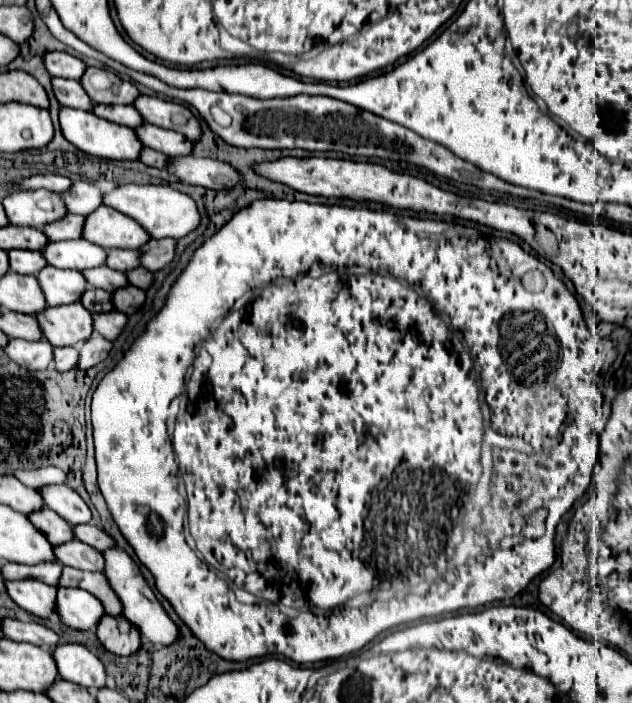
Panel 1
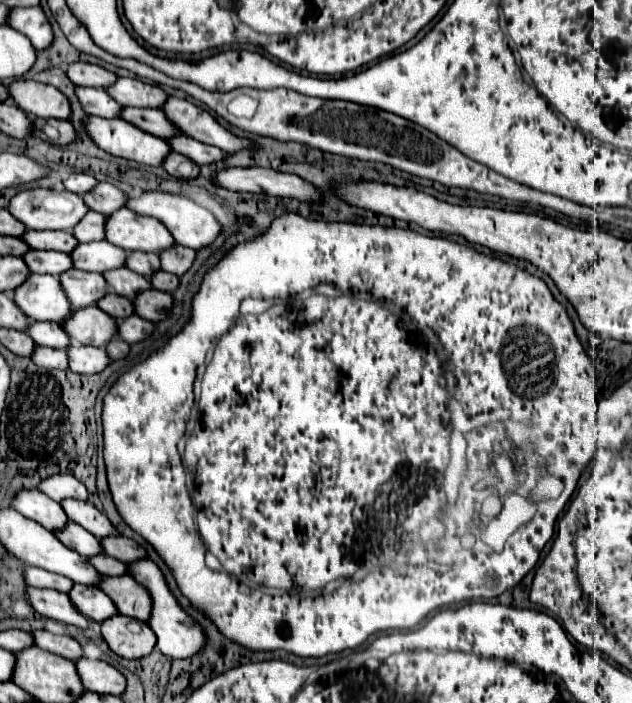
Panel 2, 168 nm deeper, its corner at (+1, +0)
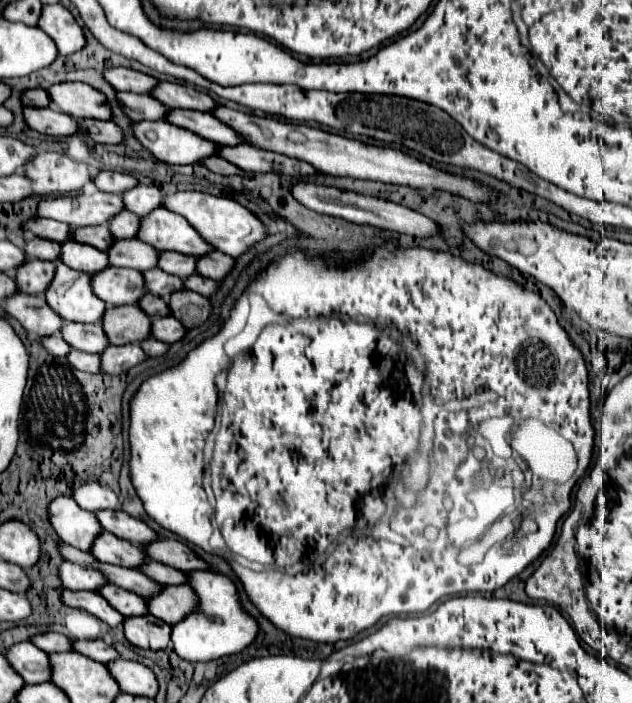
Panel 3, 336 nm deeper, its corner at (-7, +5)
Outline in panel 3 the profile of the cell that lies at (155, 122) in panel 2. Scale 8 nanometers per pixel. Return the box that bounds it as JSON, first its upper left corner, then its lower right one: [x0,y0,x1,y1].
[165,109,243,145]

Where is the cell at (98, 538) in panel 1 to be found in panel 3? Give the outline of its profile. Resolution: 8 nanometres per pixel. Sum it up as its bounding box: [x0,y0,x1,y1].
[143,539,207,571]

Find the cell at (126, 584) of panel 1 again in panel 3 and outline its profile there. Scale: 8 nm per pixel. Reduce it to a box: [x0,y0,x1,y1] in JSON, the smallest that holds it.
[171,571,257,663]

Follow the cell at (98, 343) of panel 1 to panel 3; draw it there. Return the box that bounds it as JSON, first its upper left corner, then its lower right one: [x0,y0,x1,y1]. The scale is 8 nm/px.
[139,337,169,357]

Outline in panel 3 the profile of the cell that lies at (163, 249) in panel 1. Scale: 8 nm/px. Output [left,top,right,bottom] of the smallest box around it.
[197,251,233,281]

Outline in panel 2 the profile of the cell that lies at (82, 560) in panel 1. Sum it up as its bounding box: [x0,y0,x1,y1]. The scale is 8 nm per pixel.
[89,554,129,576]

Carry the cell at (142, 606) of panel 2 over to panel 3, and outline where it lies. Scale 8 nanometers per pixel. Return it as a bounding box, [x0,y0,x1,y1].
[147,585,195,625]

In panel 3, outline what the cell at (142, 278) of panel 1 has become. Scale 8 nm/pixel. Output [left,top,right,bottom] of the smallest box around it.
[183,275,217,297]

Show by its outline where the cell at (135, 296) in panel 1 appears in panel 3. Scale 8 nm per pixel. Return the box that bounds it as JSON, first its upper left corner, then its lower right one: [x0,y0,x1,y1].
[169,289,211,327]

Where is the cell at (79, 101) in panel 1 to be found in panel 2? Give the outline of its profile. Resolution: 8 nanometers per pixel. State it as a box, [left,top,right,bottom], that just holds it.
[75,88,123,118]

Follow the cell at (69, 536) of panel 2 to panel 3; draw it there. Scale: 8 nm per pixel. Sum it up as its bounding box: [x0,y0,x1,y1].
[91,531,147,569]

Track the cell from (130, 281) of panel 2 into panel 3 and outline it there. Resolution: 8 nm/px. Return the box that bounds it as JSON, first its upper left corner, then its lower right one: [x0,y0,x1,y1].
[141,269,183,301]

